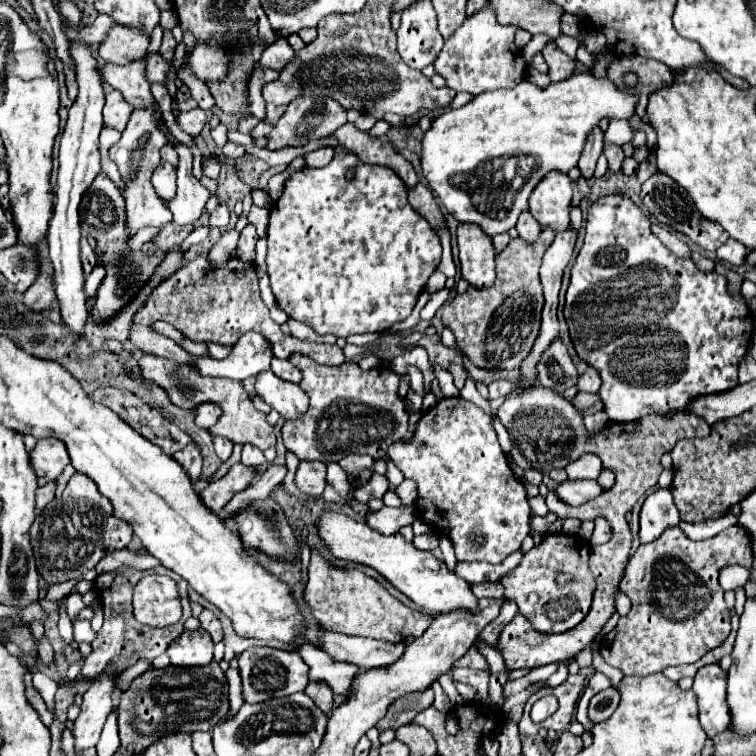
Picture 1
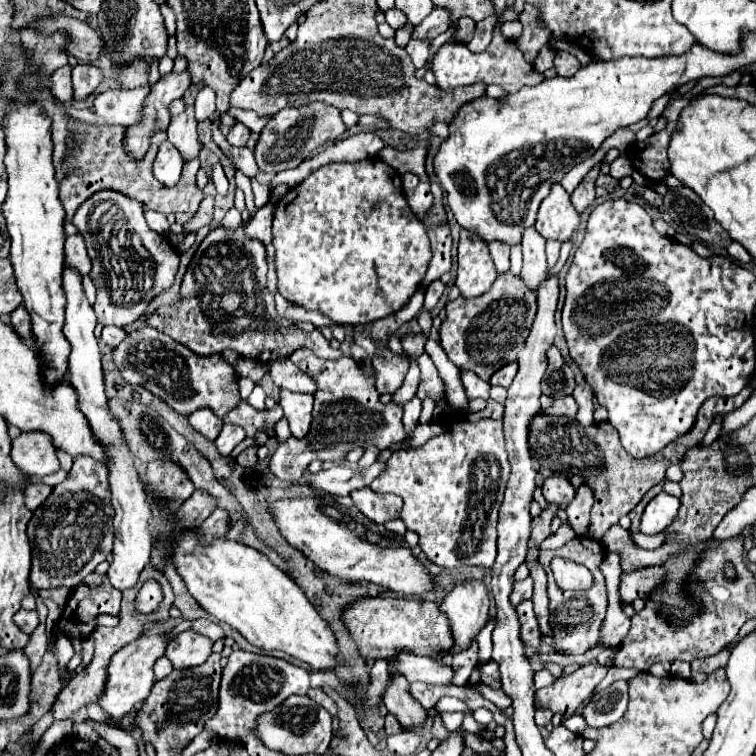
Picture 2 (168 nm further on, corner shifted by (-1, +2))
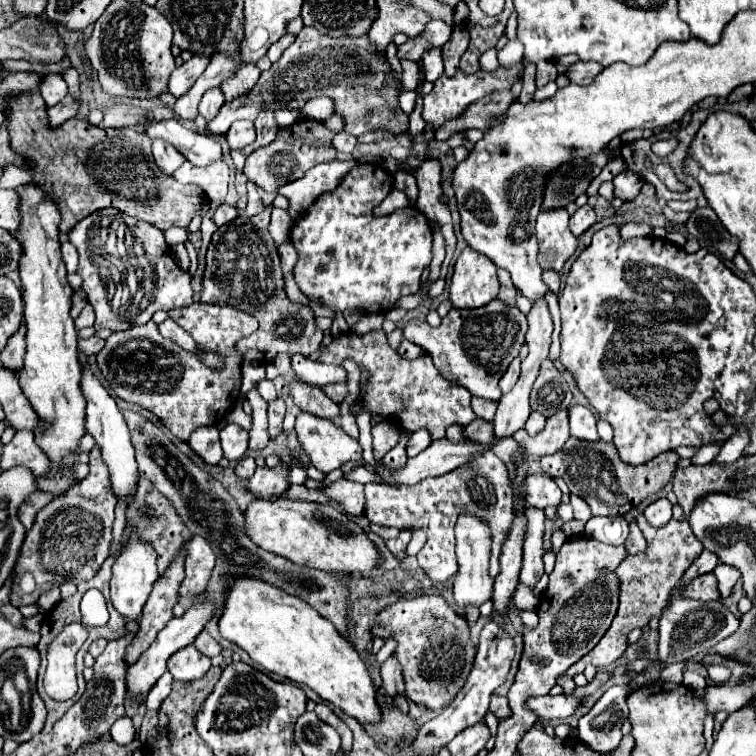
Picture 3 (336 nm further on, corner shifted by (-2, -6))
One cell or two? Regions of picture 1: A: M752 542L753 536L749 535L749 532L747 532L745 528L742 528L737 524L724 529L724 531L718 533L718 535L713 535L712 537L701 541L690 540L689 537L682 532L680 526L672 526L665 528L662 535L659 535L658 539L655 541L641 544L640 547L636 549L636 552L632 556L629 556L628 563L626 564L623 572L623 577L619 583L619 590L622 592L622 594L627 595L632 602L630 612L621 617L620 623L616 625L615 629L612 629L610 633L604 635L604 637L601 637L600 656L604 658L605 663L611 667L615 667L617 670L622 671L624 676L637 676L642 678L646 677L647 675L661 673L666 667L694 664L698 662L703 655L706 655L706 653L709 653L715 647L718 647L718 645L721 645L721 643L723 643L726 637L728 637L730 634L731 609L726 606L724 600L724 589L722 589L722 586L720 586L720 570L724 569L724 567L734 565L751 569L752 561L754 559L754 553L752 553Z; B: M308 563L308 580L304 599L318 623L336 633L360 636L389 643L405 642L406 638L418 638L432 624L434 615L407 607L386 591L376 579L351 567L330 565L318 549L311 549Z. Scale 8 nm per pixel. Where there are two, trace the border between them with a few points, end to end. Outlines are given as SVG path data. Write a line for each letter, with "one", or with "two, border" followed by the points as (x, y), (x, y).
A: one
B: one

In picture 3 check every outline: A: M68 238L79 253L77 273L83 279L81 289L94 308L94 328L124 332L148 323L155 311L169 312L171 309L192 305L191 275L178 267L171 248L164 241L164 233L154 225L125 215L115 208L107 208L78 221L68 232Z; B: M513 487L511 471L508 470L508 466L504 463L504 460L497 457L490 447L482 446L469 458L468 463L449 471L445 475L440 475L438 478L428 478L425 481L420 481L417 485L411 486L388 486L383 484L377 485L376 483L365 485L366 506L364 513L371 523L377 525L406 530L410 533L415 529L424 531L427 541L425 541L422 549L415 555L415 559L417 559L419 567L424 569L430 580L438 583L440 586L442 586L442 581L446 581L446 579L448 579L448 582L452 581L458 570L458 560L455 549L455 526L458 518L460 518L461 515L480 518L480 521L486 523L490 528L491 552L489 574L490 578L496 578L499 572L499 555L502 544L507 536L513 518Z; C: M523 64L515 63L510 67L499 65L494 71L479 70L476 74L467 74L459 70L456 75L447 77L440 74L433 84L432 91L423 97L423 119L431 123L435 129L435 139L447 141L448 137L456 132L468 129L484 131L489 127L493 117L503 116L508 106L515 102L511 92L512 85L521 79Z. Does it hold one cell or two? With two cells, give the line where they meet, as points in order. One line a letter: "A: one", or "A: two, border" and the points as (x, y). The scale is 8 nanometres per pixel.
A: one
B: one
C: two, border (510, 90), (489, 92), (474, 100), (457, 116), (446, 119), (434, 128)

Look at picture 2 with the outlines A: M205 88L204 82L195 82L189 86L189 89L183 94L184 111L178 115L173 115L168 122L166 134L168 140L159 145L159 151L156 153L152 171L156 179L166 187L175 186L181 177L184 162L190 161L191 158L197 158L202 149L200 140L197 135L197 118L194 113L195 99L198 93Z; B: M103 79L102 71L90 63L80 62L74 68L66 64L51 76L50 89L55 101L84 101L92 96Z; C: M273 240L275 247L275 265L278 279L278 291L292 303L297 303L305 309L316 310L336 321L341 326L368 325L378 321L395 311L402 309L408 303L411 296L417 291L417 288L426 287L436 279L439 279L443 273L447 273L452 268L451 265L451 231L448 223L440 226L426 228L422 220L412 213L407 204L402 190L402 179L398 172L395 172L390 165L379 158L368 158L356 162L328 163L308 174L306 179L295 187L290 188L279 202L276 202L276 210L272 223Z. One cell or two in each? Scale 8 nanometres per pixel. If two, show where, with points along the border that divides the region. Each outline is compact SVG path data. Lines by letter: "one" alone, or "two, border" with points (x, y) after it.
A: two, border (167, 140), (181, 153), (184, 161)
B: two, border (72, 68), (71, 99), (73, 101)
C: two, border (426, 228), (431, 255), (421, 279), (421, 286)

